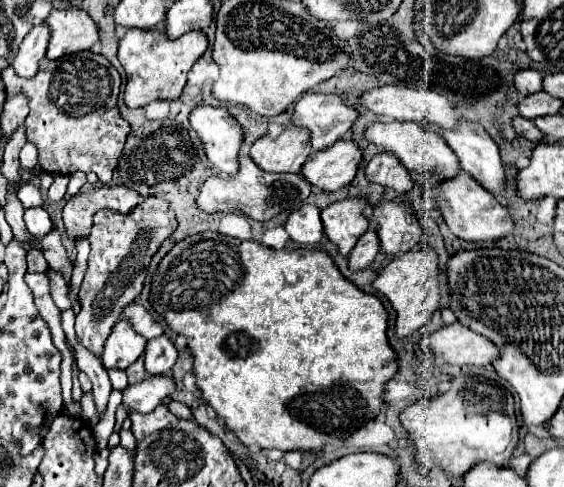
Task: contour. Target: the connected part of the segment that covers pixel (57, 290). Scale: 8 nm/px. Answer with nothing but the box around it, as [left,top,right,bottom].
[45,267,71,311]

